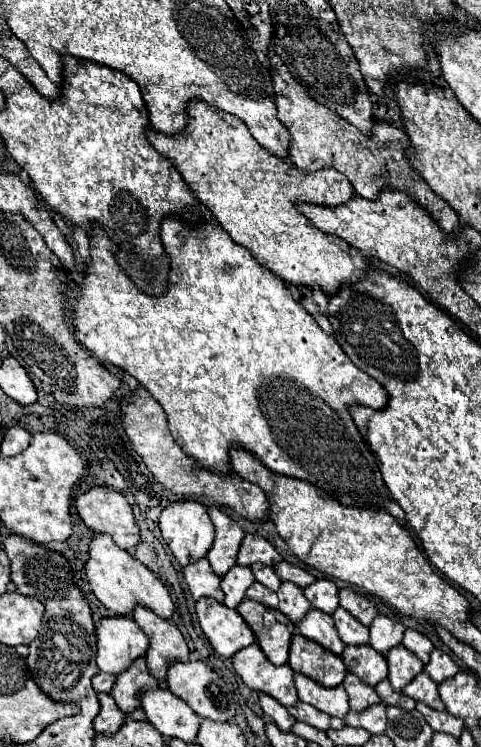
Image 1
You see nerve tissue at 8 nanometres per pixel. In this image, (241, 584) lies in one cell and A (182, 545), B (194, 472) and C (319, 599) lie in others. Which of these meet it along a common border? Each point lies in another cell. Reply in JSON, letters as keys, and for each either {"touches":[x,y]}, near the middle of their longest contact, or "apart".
{"A":"apart","B":"apart","C":"apart"}

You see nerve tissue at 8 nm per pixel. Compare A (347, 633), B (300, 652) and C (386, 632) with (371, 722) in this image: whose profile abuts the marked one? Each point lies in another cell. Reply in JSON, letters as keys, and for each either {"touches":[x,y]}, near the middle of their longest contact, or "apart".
{"A":"apart","B":"apart","C":"apart"}

